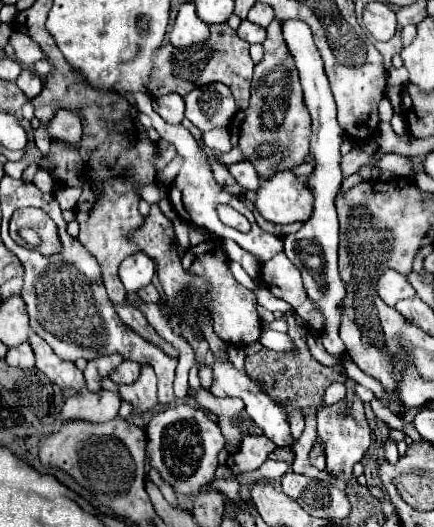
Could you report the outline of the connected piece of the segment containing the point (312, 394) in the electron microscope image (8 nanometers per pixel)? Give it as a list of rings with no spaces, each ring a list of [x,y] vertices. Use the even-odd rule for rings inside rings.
[[[294,311],[284,313],[284,319],[286,319],[286,323],[290,323],[290,339],[294,343],[294,349],[290,353],[286,353],[286,351],[270,351],[270,349],[262,347],[258,353],[246,355],[246,373],[252,379],[264,381],[266,393],[270,393],[272,397],[278,397],[286,407],[290,407],[288,403],[292,403],[294,407],[320,405],[324,389],[334,381],[346,381],[348,375],[342,365],[324,367],[310,355],[308,345],[306,345],[306,331],[304,331],[306,325]]]

